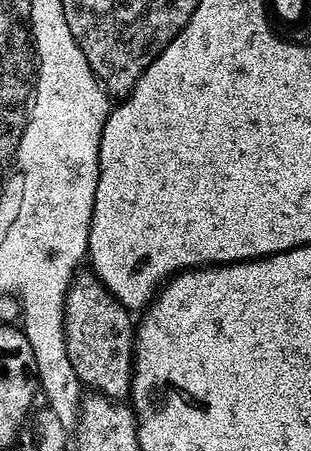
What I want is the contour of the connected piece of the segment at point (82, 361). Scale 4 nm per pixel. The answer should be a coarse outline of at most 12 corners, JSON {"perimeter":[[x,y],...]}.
{"perimeter":[[93,273],[64,303],[66,354],[81,385],[131,393],[135,327]]}

